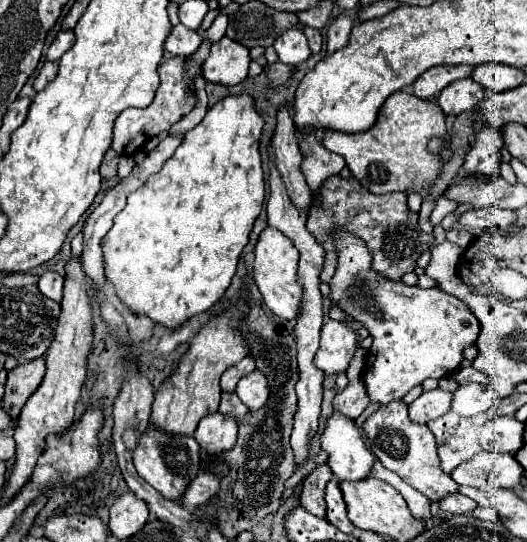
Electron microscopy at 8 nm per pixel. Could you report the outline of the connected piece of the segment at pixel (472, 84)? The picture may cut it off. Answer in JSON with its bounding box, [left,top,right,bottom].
[437,78,487,116]

